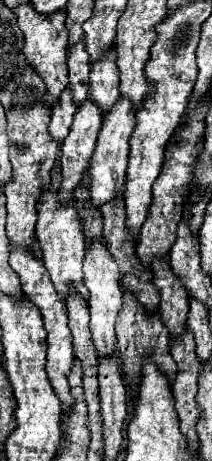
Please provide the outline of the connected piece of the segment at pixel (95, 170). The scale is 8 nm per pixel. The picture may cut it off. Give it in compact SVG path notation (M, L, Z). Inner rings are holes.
M120 96L116 100L116 108L104 116L98 142L92 154L92 164L90 164L90 194L92 194L92 204L94 208L100 208L102 204L110 202L118 192L124 190L124 178L126 178L126 164L128 164L128 140L130 134L134 132L136 126L136 116L132 112L132 102L126 96Z

